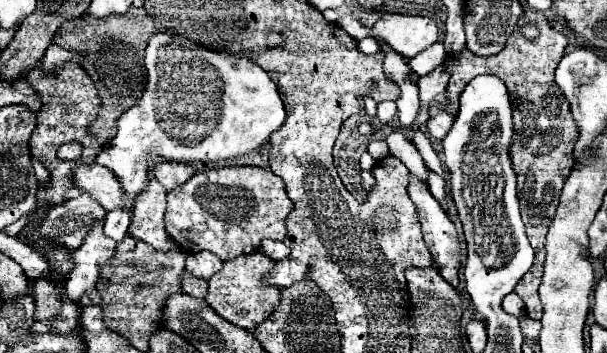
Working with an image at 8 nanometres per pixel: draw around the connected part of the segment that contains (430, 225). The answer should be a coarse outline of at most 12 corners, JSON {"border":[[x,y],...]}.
{"border":[[410,176],[410,198],[442,278],[458,286],[454,224],[426,184]]}

